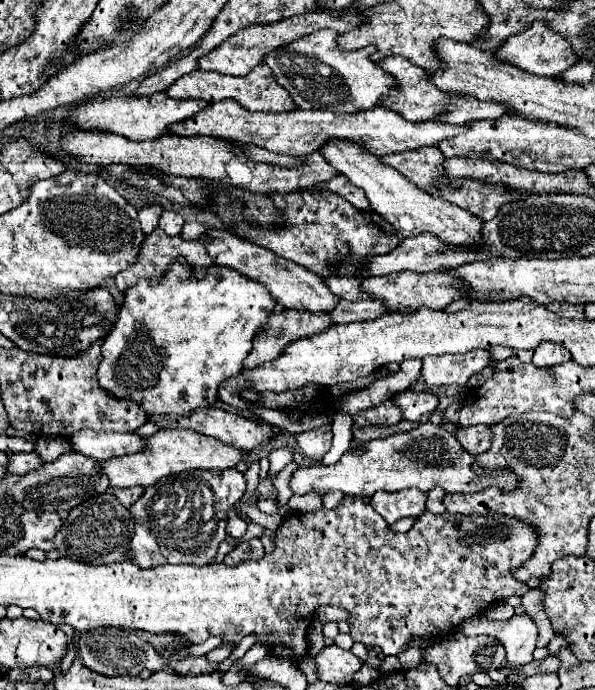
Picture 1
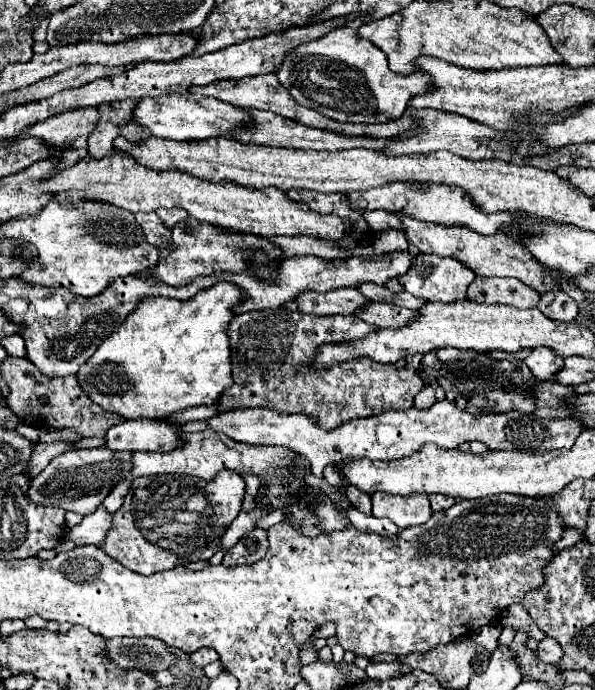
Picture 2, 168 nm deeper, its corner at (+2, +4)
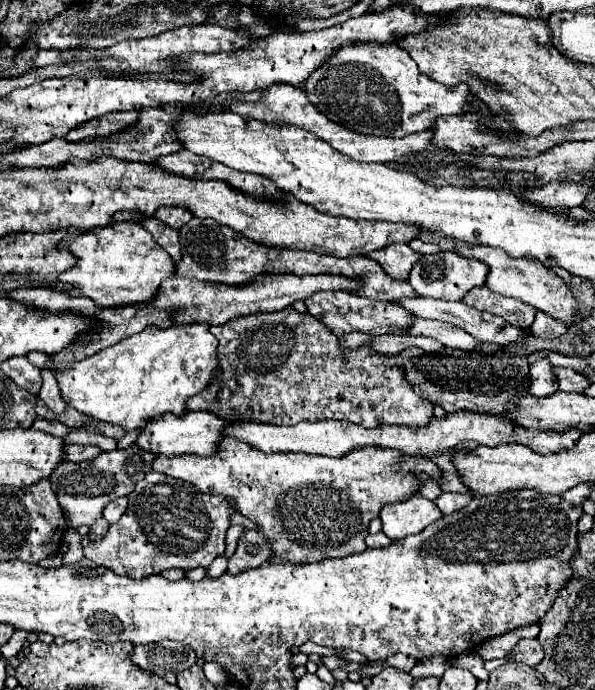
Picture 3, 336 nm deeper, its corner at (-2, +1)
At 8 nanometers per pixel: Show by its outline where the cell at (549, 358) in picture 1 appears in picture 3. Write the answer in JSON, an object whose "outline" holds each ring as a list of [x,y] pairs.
{"outline":[[[536,359],[530,365],[530,395],[534,397],[550,397],[558,391],[558,383],[554,383],[552,365],[548,359]]]}

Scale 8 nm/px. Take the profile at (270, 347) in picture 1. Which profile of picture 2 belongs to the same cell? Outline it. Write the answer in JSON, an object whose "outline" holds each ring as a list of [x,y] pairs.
{"outline":[[[286,308],[276,310],[252,310],[234,316],[230,322],[230,348],[232,348],[232,386],[226,388],[220,396],[218,412],[234,410],[234,408],[270,408],[282,414],[306,414],[318,420],[322,430],[334,430],[342,422],[350,422],[356,418],[368,418],[382,414],[386,410],[408,410],[414,404],[414,396],[426,386],[418,372],[410,366],[396,368],[394,364],[378,364],[374,360],[354,360],[346,364],[334,364],[322,372],[298,372],[296,364],[302,360],[310,360],[310,352],[324,342],[342,342],[366,336],[366,332],[374,332],[374,326],[362,324],[356,316],[310,316],[298,310],[290,312]]]}

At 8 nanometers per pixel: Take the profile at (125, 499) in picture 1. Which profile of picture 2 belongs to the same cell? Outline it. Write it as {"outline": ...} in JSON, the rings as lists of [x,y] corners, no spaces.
{"outline":[[[122,480],[120,484],[116,484],[112,488],[112,492],[102,502],[108,508],[108,512],[116,512],[122,506],[122,500],[124,500],[124,496],[126,496],[128,490],[130,490],[130,480]]]}

